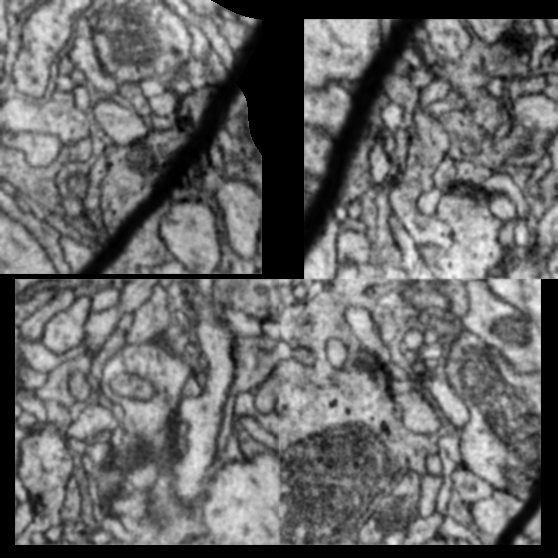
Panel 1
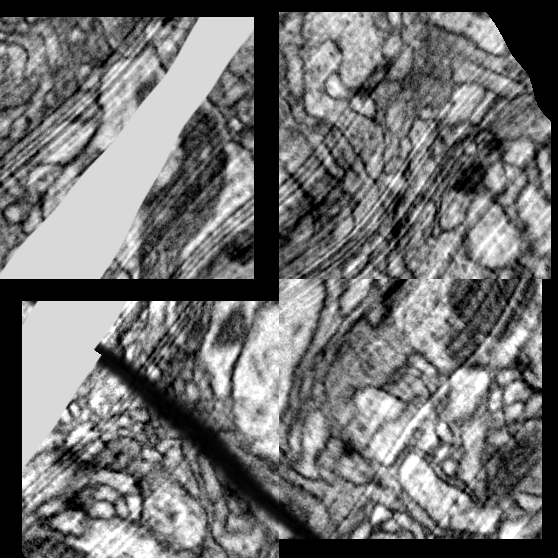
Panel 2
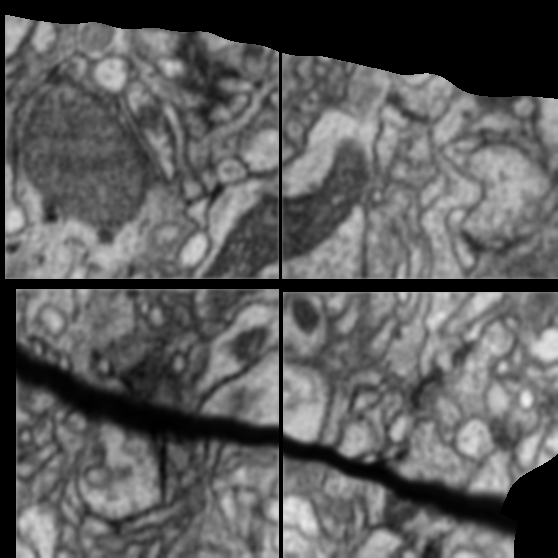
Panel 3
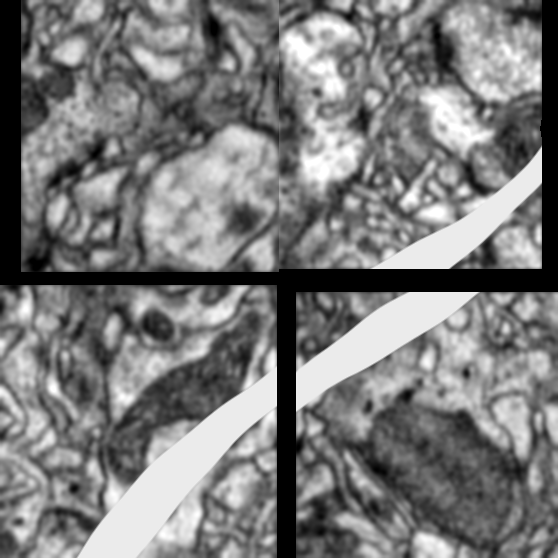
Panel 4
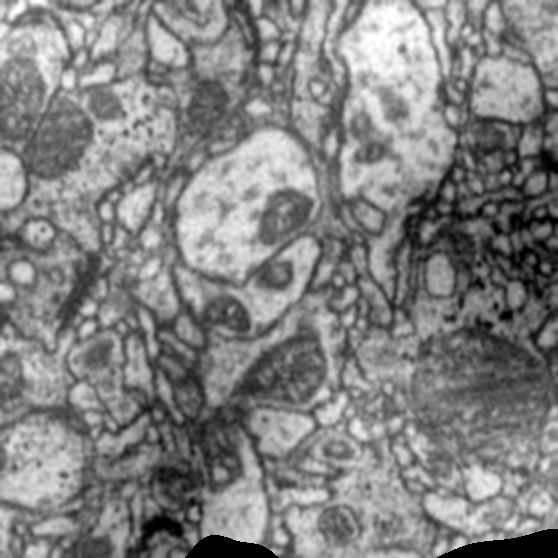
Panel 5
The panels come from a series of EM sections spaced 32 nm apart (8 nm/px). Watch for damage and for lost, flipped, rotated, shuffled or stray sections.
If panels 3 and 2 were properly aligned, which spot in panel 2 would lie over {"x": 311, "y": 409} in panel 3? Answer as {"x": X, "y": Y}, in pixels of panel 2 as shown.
{"x": 306, "y": 280}

